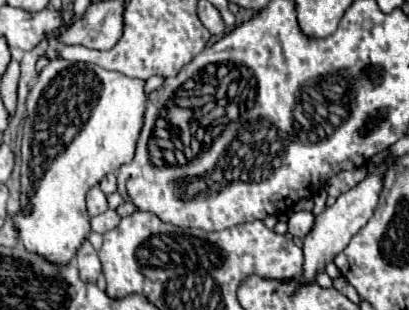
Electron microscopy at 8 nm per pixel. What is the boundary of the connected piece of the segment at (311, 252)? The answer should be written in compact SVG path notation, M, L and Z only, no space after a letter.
M381 165L379 169L369 173L357 187L349 189L347 193L341 193L339 199L335 201L335 205L327 207L321 215L317 215L315 227L303 239L305 263L303 263L303 273L297 277L299 285L313 283L315 277L325 271L325 265L331 263L335 259L335 255L341 253L347 247L351 237L369 221L369 217L373 215L375 205L377 205L377 197L379 197L379 191L381 191L381 181L383 181L385 171L387 171L387 165Z

